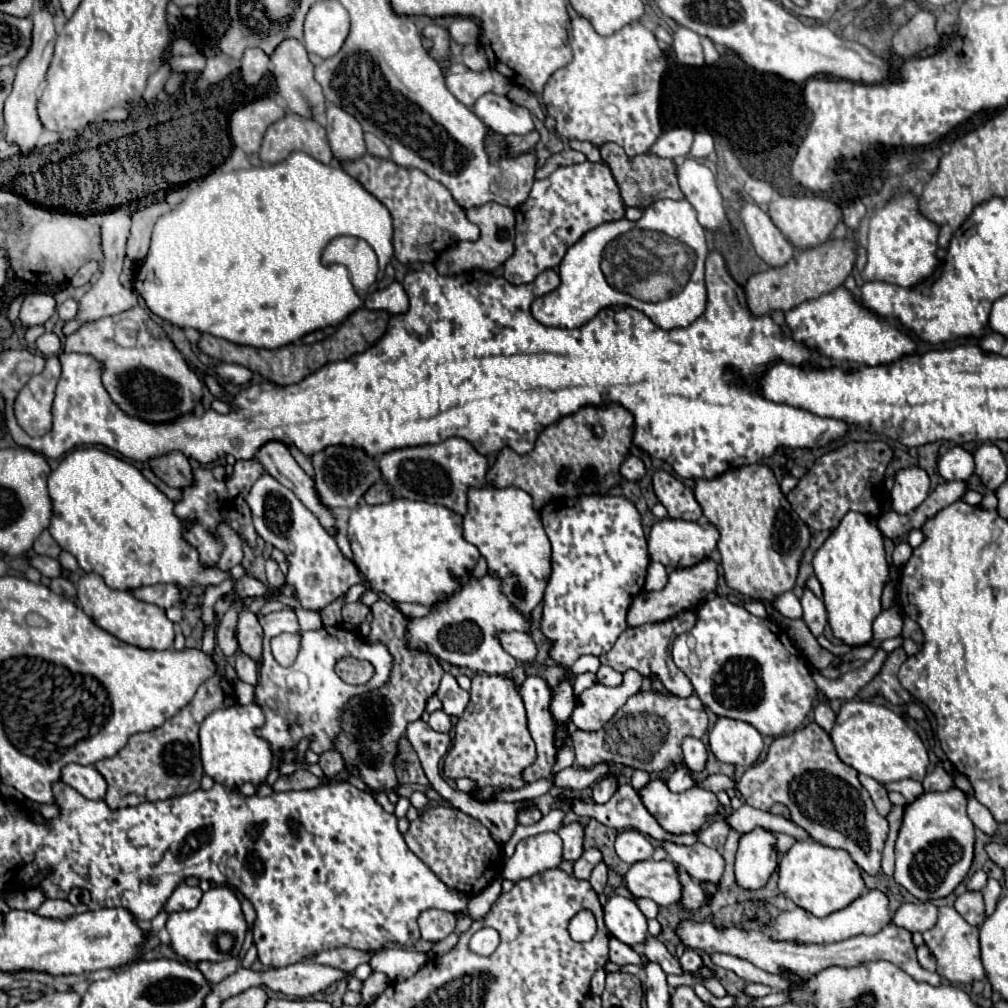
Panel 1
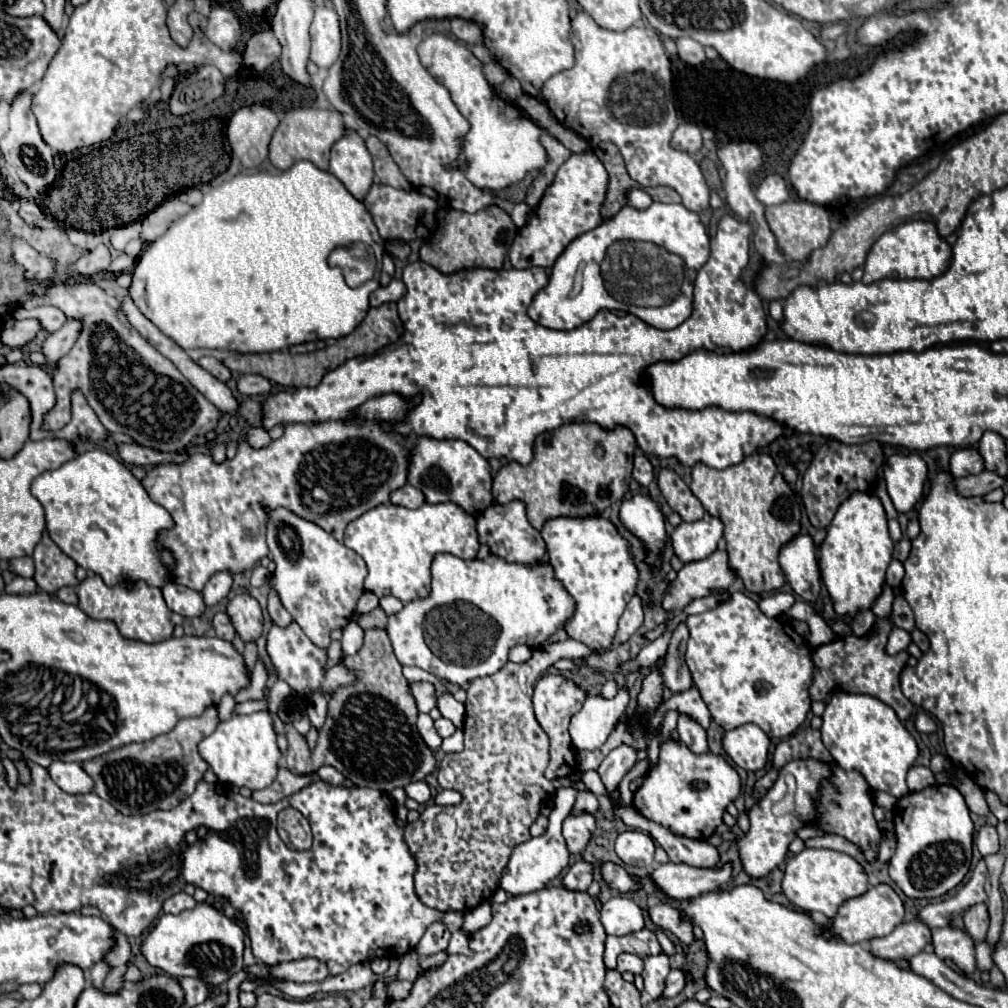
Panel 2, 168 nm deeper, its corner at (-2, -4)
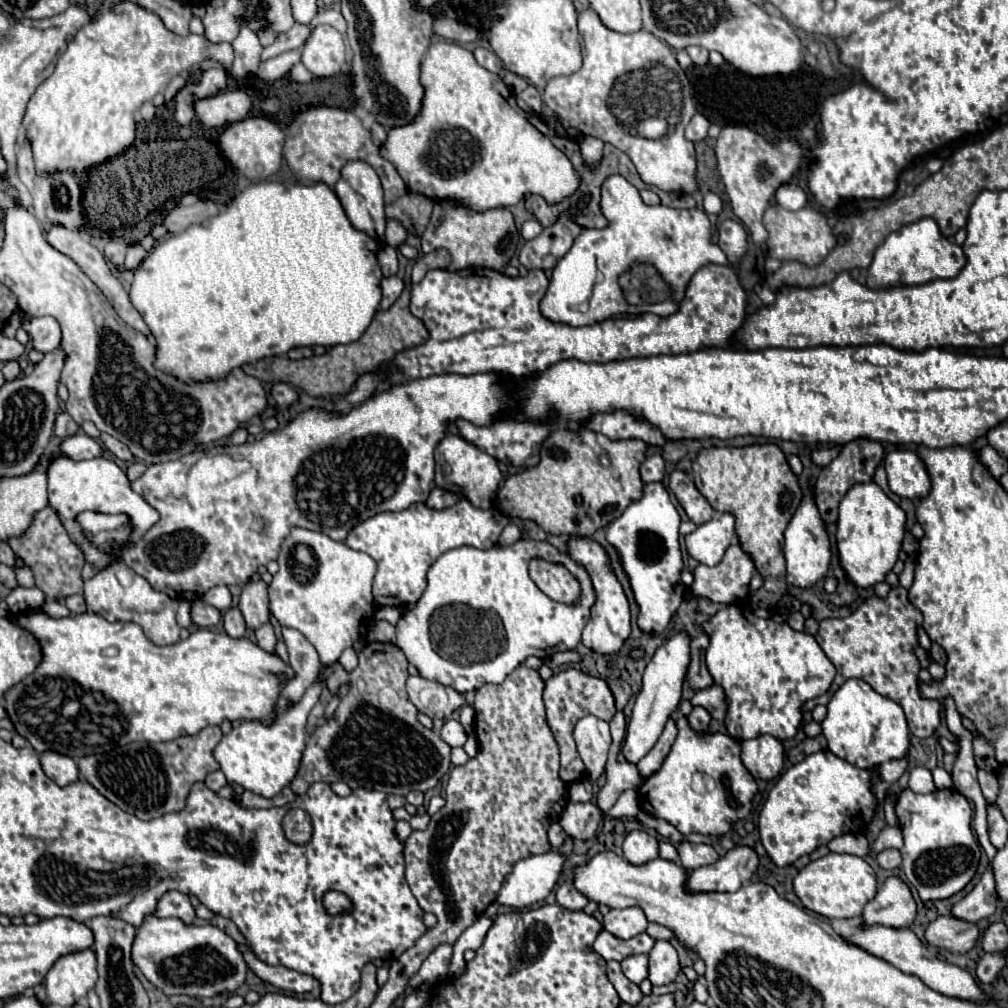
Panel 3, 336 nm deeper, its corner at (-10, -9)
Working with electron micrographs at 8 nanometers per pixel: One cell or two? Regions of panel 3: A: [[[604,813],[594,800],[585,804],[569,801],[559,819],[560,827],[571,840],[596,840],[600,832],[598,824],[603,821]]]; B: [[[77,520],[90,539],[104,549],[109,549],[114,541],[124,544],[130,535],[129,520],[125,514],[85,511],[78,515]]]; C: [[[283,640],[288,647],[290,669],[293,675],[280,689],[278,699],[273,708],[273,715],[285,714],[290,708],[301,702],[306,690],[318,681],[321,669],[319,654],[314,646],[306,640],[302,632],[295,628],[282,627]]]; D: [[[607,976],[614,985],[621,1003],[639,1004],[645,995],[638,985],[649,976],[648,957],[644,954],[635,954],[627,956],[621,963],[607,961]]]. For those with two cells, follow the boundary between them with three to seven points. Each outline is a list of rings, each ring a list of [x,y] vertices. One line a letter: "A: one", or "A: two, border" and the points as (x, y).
A: one
B: one
C: one
D: two, border (621, 963), (621, 971), (637, 985)

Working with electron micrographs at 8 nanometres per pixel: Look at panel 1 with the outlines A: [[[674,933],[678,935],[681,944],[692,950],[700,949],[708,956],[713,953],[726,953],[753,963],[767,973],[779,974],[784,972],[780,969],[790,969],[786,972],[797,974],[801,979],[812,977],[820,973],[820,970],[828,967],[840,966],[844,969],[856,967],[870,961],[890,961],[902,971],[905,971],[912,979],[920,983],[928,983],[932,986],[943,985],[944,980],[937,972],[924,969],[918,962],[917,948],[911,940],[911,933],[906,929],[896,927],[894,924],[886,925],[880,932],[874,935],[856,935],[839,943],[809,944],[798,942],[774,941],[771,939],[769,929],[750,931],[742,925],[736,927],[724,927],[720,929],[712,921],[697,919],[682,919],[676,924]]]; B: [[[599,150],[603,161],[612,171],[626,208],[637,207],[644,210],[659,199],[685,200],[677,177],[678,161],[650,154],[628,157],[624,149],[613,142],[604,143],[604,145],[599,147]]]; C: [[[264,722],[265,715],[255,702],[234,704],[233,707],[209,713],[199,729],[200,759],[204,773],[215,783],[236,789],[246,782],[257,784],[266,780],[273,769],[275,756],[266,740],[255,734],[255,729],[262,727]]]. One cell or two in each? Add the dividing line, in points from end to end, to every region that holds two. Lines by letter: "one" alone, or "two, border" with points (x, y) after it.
A: one
B: one
C: one

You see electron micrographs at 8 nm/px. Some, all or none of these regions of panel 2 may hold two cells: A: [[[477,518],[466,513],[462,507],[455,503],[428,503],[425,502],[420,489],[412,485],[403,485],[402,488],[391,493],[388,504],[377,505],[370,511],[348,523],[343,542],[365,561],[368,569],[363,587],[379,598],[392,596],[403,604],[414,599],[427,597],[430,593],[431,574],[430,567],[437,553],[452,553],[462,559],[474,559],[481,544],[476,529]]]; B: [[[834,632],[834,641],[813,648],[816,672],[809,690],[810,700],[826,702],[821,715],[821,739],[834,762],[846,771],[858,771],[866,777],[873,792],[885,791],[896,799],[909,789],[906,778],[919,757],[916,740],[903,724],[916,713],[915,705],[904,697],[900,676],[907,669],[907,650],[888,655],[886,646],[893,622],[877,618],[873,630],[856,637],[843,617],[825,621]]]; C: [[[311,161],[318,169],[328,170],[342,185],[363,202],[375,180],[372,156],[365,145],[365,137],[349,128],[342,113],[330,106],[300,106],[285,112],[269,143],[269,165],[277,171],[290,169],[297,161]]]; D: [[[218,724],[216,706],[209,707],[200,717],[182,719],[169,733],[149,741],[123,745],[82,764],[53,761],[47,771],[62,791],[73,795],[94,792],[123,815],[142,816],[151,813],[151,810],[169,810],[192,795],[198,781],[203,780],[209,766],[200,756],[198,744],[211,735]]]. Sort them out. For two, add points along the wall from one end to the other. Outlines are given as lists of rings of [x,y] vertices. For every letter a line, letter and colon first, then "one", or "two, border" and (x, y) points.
A: two, border (425, 502), (416, 508), (408, 508), (390, 503)
B: two, border (826, 702), (837, 690), (864, 692), (885, 702), (903, 722)
C: two, border (348, 127), (331, 147), (328, 169)
D: two, border (81, 764), (81, 768), (93, 782), (92, 791)

